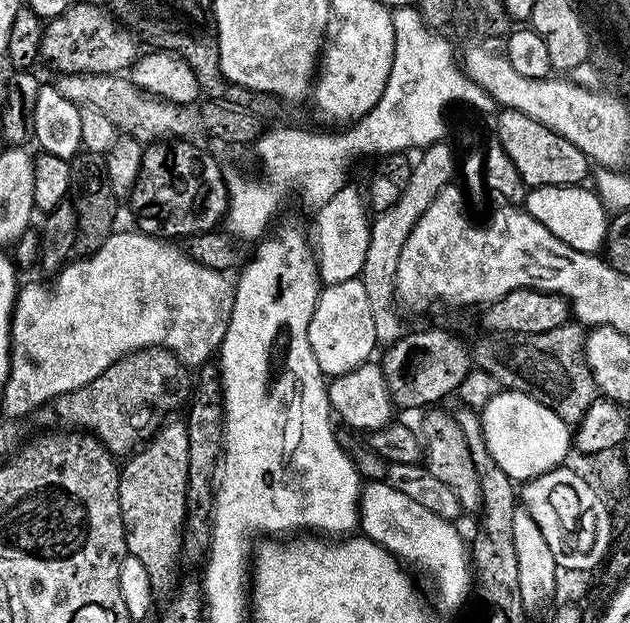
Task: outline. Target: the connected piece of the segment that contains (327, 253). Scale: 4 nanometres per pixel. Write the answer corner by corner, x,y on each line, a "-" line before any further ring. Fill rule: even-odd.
346,185
331,201
317,209
312,217
311,246
315,252
320,282
328,285
358,278
363,269
363,261
367,257
371,226
371,215
362,192
360,195
353,185

